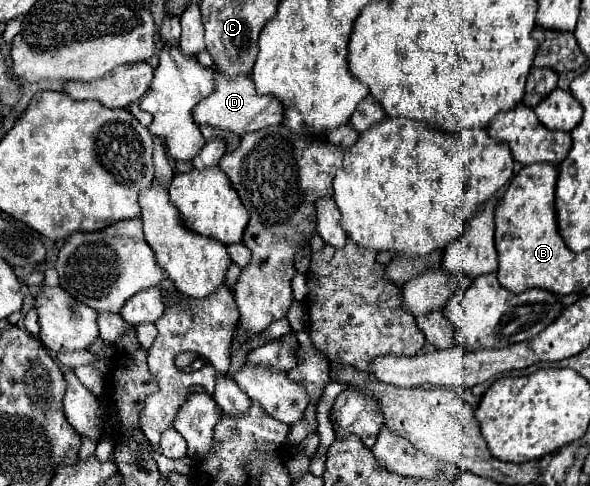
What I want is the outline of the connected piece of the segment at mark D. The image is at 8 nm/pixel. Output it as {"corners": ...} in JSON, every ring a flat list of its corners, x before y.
{"corners":[[215,68,215,92,211,96,207,96,207,100,201,100,201,104,193,110,193,116,195,116,197,124,211,124,215,128,241,136,247,132,261,130,265,126,281,124,285,118,285,110,283,110,283,104,279,98,259,96,255,92,255,86,253,86,253,80,249,74,231,78]]}

